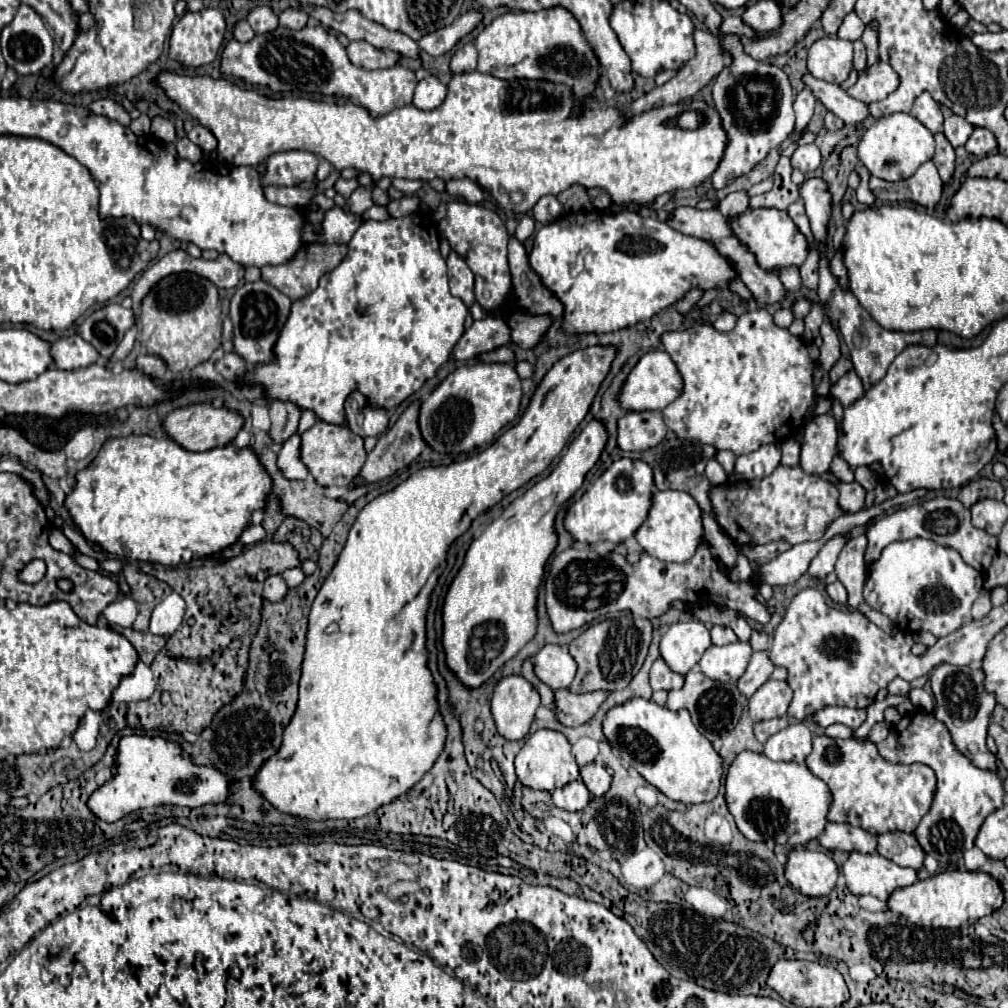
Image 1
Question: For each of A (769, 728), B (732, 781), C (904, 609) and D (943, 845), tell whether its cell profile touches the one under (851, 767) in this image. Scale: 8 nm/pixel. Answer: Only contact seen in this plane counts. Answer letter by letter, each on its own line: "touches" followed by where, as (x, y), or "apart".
A: apart
B: touches (826, 785)
C: apart
D: touches (908, 764)

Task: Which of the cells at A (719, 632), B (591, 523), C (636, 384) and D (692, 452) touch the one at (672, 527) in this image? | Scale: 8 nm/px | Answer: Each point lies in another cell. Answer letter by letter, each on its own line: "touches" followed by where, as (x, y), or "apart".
A: apart
B: touches (646, 514)
C: apart
D: touches (682, 491)

